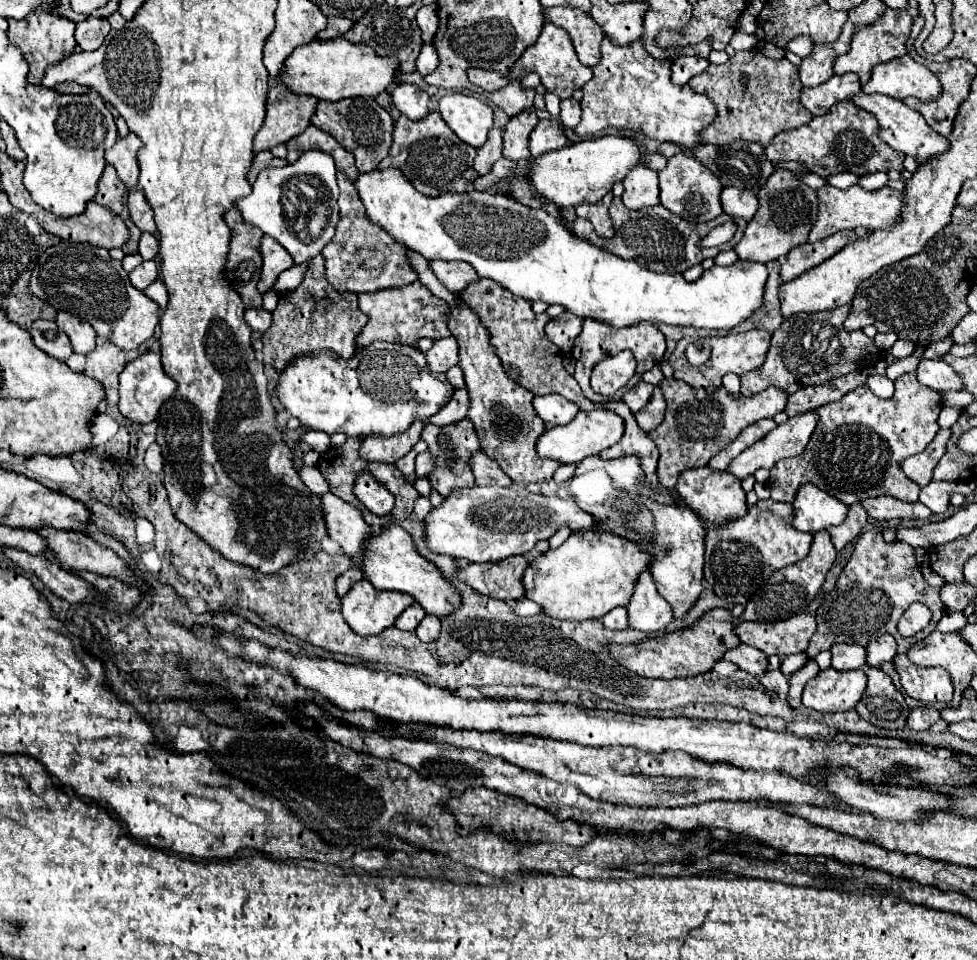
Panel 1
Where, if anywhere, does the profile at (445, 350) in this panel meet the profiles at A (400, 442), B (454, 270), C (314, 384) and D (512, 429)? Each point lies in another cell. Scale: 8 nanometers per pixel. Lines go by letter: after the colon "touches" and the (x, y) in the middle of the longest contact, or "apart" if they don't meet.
A: apart
B: apart
C: touches (430, 367)
D: touches (458, 347)

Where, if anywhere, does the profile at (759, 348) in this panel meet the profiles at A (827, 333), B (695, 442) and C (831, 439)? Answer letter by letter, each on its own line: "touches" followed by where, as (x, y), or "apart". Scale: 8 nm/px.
A: touches (764, 359)
B: touches (696, 387)
C: apart

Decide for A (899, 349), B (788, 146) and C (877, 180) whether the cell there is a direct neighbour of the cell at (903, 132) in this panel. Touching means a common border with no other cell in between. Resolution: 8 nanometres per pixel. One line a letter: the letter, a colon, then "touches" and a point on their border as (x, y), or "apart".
A: apart
B: touches (877, 127)
C: apart

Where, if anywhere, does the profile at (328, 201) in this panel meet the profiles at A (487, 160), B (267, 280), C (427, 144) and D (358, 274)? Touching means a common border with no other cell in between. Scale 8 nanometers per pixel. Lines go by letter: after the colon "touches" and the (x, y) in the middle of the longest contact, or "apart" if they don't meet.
A: apart
B: touches (280, 245)
C: apart
D: touches (338, 211)

